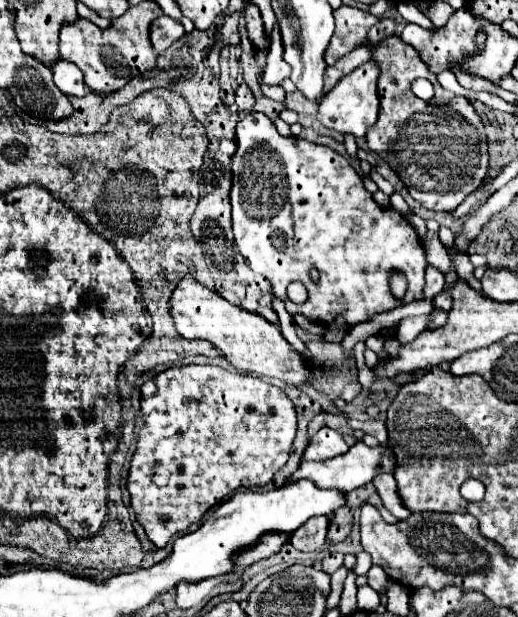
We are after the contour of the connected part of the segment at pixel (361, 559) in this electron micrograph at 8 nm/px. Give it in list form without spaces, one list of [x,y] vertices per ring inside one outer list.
[[[362,551],[360,554],[356,554],[356,566],[354,566],[354,572],[356,572],[356,576],[362,576],[362,574],[366,574],[366,572],[370,570],[370,566],[372,566],[372,560],[367,552]]]

